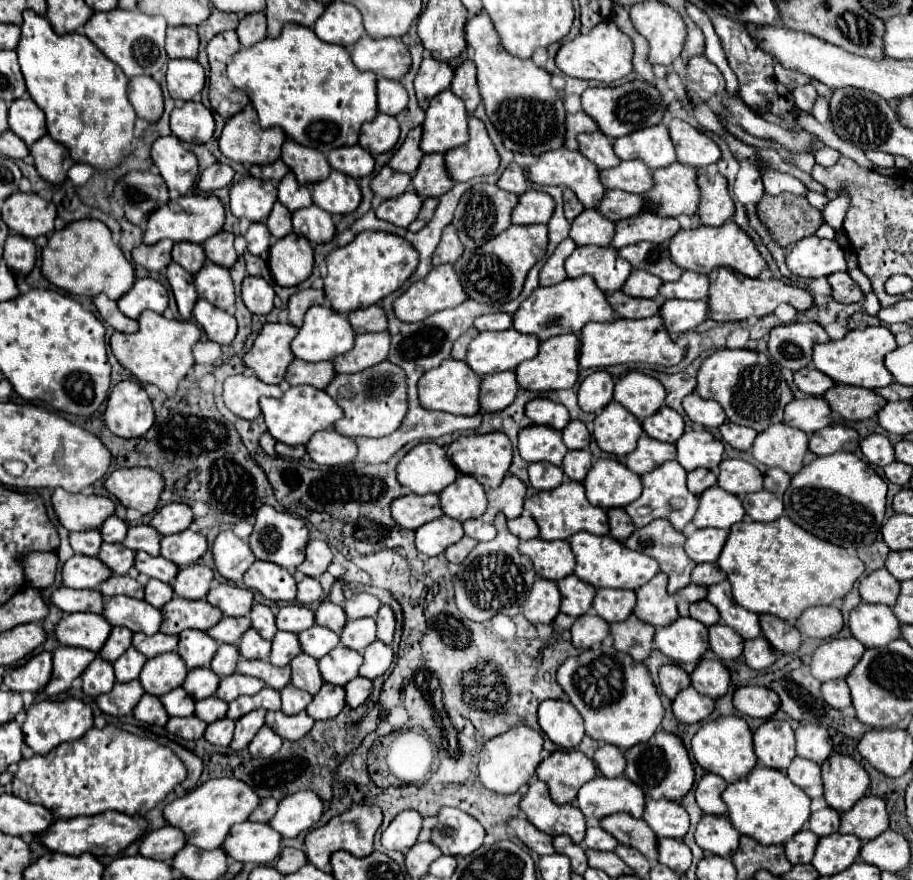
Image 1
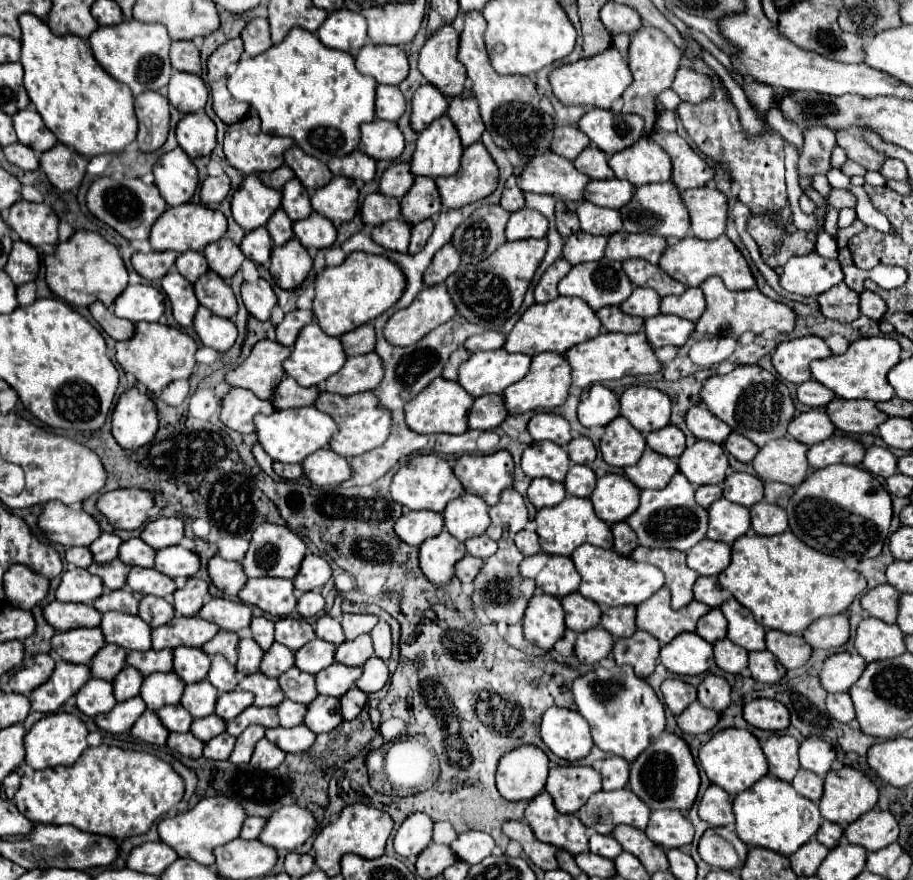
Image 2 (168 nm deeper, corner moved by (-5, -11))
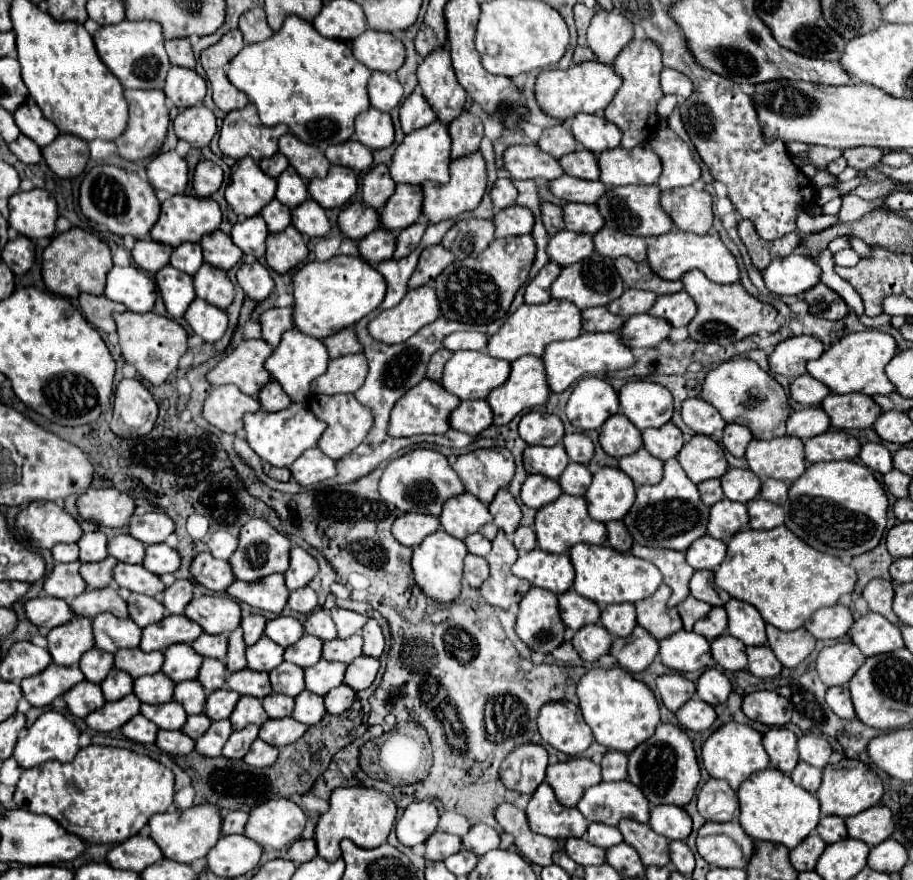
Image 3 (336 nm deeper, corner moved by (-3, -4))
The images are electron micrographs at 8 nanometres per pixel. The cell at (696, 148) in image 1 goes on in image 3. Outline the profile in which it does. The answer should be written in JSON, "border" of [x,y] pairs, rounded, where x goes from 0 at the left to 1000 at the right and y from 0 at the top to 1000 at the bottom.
{"border":[[[735,147],[715,149],[715,156],[711,156],[709,163],[724,178],[726,197],[722,201],[722,213],[726,217],[759,210],[768,201],[768,192],[759,181],[757,167],[750,160],[746,160]]]}

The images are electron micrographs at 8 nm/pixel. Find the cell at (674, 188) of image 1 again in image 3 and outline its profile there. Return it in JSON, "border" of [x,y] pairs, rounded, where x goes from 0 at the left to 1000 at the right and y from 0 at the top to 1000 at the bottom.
{"border":[[[689,210],[689,213],[667,213],[665,219],[654,228],[658,244],[663,247],[663,256],[702,269],[720,269],[737,263],[737,251],[733,251],[733,242],[724,238],[724,215],[720,210]]]}

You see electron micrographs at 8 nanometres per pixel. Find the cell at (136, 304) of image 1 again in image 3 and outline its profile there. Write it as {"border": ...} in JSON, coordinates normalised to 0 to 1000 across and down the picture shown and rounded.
{"border":[[[124,303],[117,313],[115,338],[135,344],[146,356],[165,353],[172,340],[168,317],[150,303]]]}

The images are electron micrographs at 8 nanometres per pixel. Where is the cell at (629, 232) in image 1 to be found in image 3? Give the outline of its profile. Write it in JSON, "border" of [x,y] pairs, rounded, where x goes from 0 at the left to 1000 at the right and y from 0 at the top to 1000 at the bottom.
{"border":[[[660,258],[656,265],[650,267],[650,276],[652,276],[652,285],[663,292],[676,294],[685,290],[700,299],[709,297],[709,272],[706,269],[687,267],[676,260]]]}

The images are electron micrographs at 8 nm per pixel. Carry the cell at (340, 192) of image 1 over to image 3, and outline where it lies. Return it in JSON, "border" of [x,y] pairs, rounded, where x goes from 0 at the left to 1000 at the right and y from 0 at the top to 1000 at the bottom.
{"border":[[[365,188],[356,203],[343,203],[336,210],[338,224],[354,238],[378,233],[391,219],[391,199],[387,192]]]}

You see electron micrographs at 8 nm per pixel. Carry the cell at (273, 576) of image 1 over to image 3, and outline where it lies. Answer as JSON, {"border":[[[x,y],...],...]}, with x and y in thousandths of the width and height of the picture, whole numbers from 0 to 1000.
{"border":[[[310,653],[288,656],[286,660],[277,660],[277,663],[257,660],[255,665],[251,665],[249,674],[260,683],[268,683],[275,690],[284,690],[297,697],[308,697],[317,681],[317,669],[312,665]]]}

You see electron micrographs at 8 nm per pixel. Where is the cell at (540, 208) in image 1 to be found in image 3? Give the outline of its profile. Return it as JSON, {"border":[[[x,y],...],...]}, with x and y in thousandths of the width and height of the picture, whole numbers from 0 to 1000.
{"border":[[[560,233],[555,238],[549,238],[540,247],[542,251],[542,269],[562,269],[562,267],[575,267],[584,260],[584,242],[571,233]]]}

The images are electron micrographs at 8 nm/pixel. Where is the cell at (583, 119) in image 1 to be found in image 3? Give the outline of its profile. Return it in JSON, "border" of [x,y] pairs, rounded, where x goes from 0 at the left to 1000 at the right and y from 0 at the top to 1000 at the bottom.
{"border":[[[608,142],[597,147],[588,165],[610,181],[632,169],[632,160],[628,160],[628,151],[619,142]]]}

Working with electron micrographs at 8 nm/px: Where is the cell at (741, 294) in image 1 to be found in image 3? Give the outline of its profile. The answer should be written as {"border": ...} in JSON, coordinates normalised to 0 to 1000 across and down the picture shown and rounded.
{"border":[[[759,306],[748,313],[750,331],[761,340],[763,344],[763,358],[755,367],[755,381],[761,388],[783,388],[788,392],[798,392],[809,385],[816,385],[820,381],[827,381],[831,376],[849,378],[853,376],[855,367],[851,363],[851,351],[844,344],[836,344],[820,335],[812,322],[803,324],[788,324],[777,317],[766,306]]]}

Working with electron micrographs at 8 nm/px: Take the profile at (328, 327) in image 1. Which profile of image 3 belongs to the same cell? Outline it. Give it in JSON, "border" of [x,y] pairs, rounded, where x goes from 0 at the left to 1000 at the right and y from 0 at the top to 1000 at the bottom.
{"border":[[[317,374],[314,378],[310,378],[310,385],[306,390],[306,394],[299,399],[299,403],[292,408],[290,419],[297,424],[297,428],[301,428],[310,444],[321,453],[321,456],[336,456],[336,451],[341,449],[341,435],[356,424],[360,415],[360,399],[356,397],[356,390],[352,385],[338,383],[334,378],[330,378],[327,374]]]}

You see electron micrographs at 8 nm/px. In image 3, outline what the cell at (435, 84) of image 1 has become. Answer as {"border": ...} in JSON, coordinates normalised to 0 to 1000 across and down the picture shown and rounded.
{"border":[[[450,106],[437,124],[437,135],[439,135],[441,151],[450,151],[455,147],[461,147],[461,144],[474,140],[479,135],[479,131],[476,131],[474,122],[470,122],[470,117],[463,113],[461,106]]]}

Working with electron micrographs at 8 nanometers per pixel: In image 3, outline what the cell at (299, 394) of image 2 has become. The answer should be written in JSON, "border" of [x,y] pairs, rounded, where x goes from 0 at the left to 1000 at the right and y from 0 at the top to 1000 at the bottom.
{"border":[[[295,433],[286,444],[284,444],[284,458],[290,467],[308,467],[312,463],[317,463],[321,456],[317,456],[317,449],[308,442],[308,438],[303,438],[303,433]]]}

